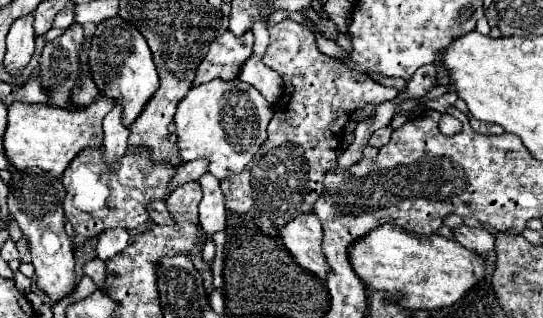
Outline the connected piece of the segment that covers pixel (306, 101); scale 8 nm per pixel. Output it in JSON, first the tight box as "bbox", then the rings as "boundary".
{"bbox":[221,20,399,228],"boundary":[[[285,20],[269,26],[269,34],[271,42],[263,64],[283,78],[283,96],[275,102],[275,118],[269,124],[265,144],[255,152],[241,174],[233,174],[229,180],[221,182],[221,190],[227,212],[239,216],[247,214],[253,220],[267,218],[279,228],[301,214],[313,212],[313,204],[325,188],[323,176],[329,170],[337,170],[335,148],[343,140],[343,128],[349,116],[365,104],[395,100],[399,92],[321,54],[315,46],[313,32],[301,28],[297,22]]]}

